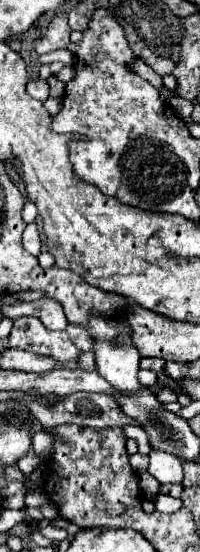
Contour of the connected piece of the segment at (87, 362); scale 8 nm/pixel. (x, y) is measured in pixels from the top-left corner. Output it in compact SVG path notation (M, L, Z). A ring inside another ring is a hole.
M82 352L82 354L76 358L76 366L73 370L96 371L96 360L92 358L92 352Z

